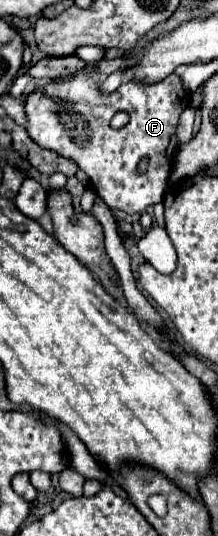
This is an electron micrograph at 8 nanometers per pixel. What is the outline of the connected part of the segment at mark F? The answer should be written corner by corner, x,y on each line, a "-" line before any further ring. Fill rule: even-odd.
87,67
67,77
65,83
47,85
47,93
31,93
25,103
27,131
37,145
73,159
89,175
93,190
107,207
129,215
143,213
147,207
161,203
165,195
173,165
175,127
179,115
189,105
189,93
181,87
175,73
155,85
141,85
137,81
123,83
111,95
101,95
93,77
93,67
-
121,109
129,113
131,121
127,127
115,131
109,121
-
143,157
149,159
149,165
145,173
139,173

